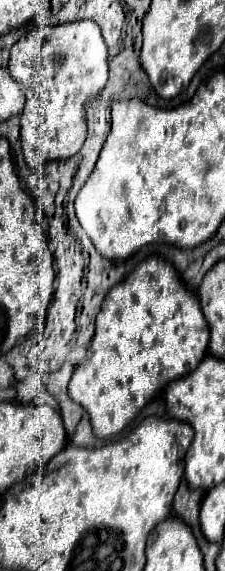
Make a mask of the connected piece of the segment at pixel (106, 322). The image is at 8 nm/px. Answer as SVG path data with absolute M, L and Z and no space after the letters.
M161 256L143 260L123 282L113 286L95 320L95 336L81 364L75 368L69 396L81 404L89 418L95 436L109 438L123 431L139 415L143 406L154 399L171 380L185 376L203 360L209 344L209 326L203 318L197 296L179 279L171 262Z

